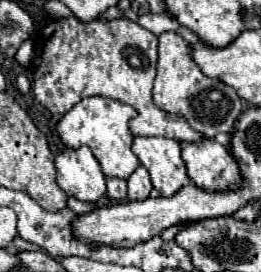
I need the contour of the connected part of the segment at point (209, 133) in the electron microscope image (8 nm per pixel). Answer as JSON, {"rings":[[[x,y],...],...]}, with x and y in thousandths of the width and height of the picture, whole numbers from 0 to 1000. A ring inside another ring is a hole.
{"rings":[[[621,118],[605,132],[605,235],[582,368],[613,404],[713,434],[720,456],[789,507],[820,507],[835,485],[881,493],[927,412],[927,368],[904,331],[782,279],[728,213],[728,162],[674,118]]]}

